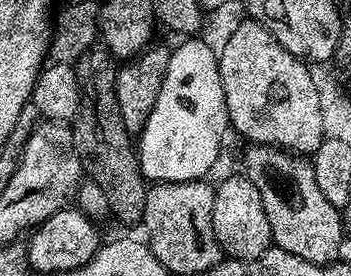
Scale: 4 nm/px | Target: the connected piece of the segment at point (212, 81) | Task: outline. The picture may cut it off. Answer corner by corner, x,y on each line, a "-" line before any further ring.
188,36
183,39
184,42
180,47
175,47
172,50
172,55
170,56
170,64
168,65
168,71
166,72
166,80
162,80
162,92
158,92
158,104
154,104
154,112
150,112
150,120
146,120
146,128
142,128
142,132
138,135
138,153
140,155
140,172
144,175
145,179
149,183
155,184
157,182
199,182
212,170
212,165
216,162
216,157
220,154
220,145
224,142
224,133
229,133
230,123
228,121
228,113
226,112
226,96
222,92
222,76
220,75
220,59
218,57
217,51
215,49
211,50
206,43
203,42
203,37
200,36

